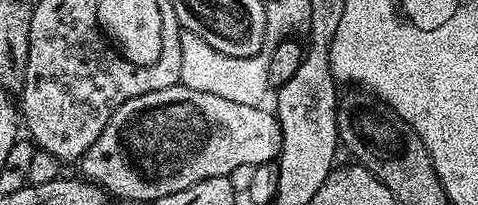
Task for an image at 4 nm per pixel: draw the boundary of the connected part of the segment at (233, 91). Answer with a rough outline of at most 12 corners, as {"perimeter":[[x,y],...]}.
{"perimeter":[[182,31],[179,81],[243,106],[262,103],[268,55],[231,58]]}

